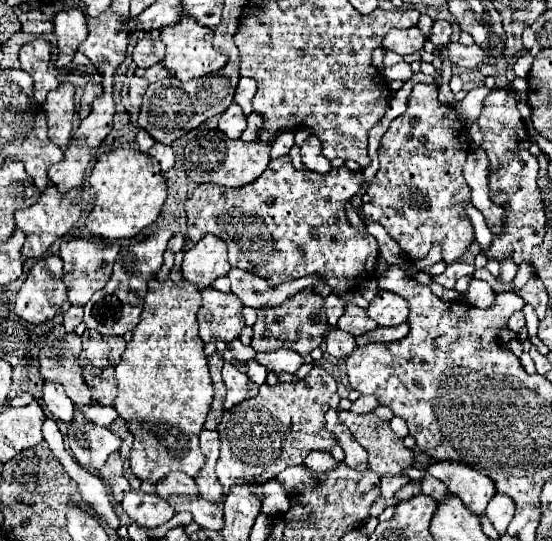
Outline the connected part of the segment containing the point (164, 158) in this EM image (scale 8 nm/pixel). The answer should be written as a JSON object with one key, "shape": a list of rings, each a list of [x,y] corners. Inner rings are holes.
{"shape":[[[156,142],[156,144],[150,148],[148,154],[152,154],[152,158],[158,160],[162,172],[168,172],[168,170],[174,166],[174,150],[172,150],[172,146],[166,146],[166,144]]]}

